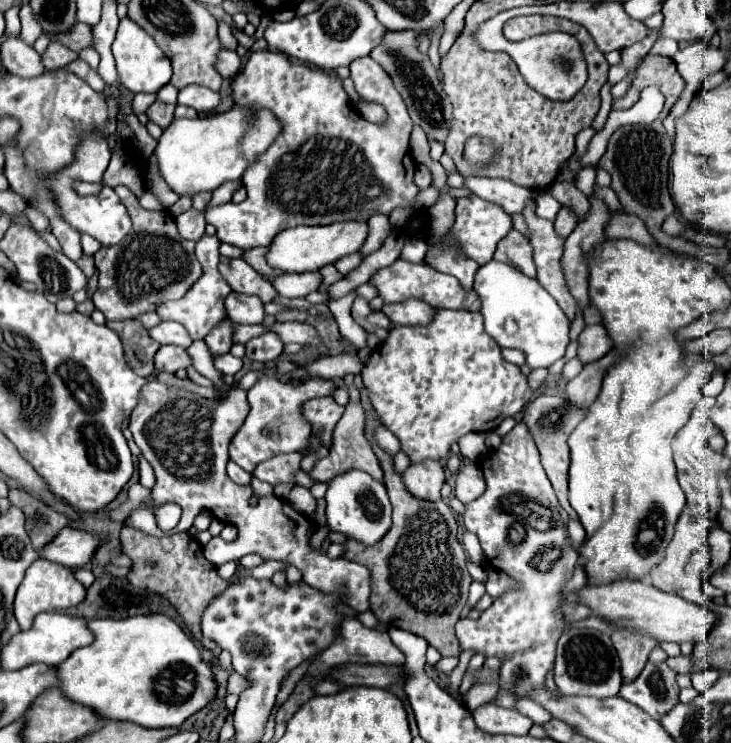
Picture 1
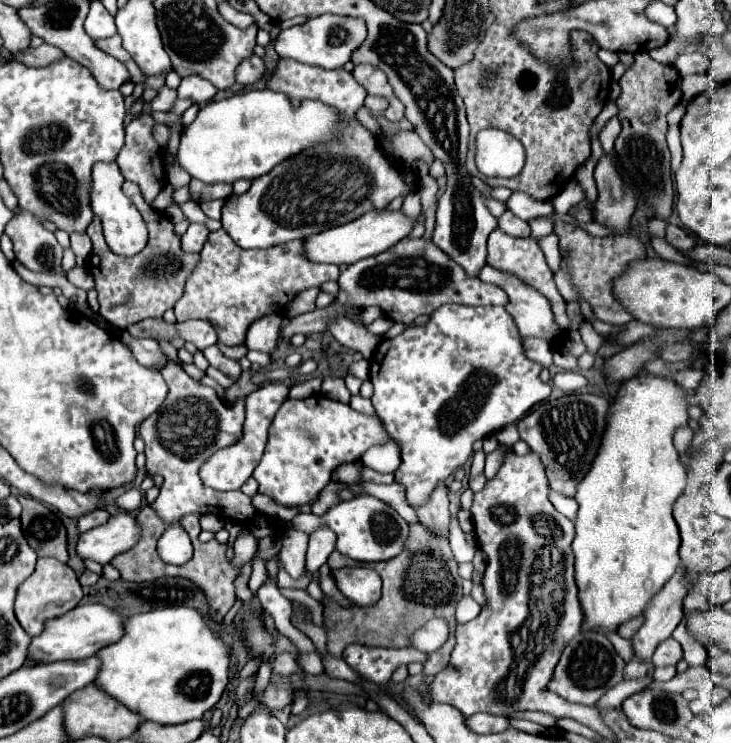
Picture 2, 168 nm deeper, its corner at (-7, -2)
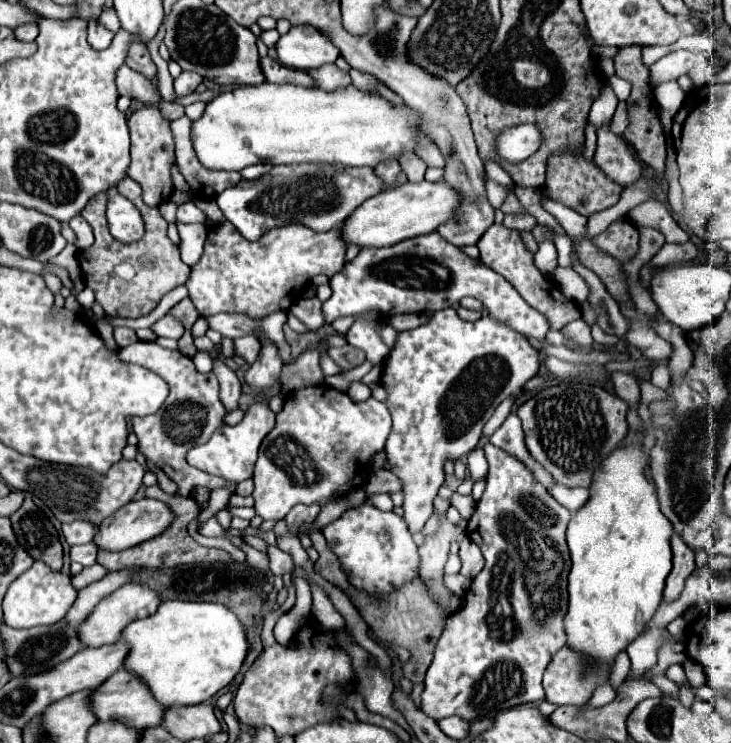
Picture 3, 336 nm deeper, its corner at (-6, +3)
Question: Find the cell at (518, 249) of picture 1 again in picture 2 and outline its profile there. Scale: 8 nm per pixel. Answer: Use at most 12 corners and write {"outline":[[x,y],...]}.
{"outline":[[493,230],[487,264],[509,272],[551,302],[569,330],[567,302],[535,238]]}

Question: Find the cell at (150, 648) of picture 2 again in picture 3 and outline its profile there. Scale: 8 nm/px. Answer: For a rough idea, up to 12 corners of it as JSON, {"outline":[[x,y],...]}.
{"outline":[[218,603],[130,623],[124,669],[166,709],[208,701],[248,651]]}

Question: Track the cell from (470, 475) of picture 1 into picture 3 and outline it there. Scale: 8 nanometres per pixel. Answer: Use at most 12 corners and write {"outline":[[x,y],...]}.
{"outline":[[454,493],[450,501],[464,519],[474,513],[472,495]]}

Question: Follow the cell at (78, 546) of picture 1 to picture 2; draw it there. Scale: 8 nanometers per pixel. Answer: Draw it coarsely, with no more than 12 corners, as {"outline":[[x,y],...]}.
{"outline":[[129,512],[79,536],[77,552],[99,564],[139,542]]}

